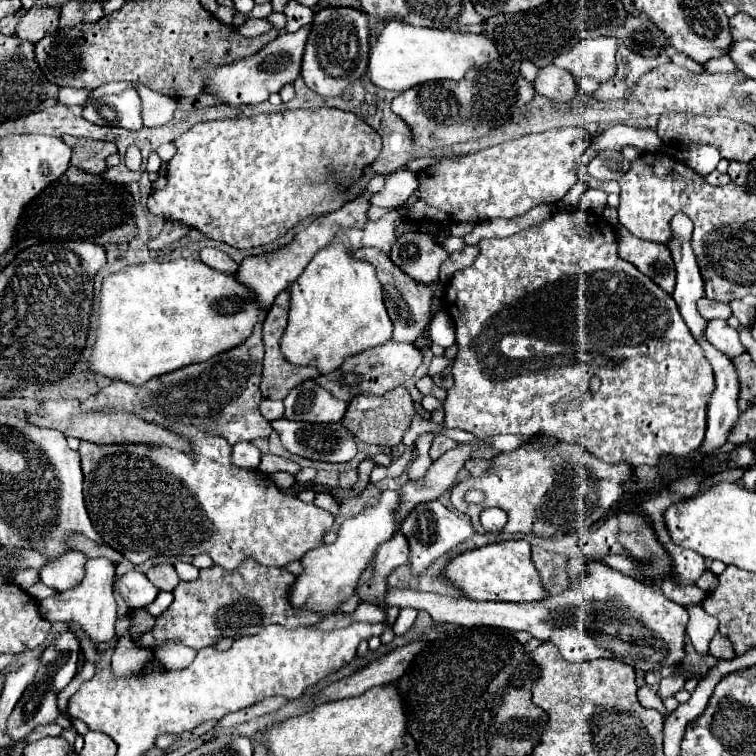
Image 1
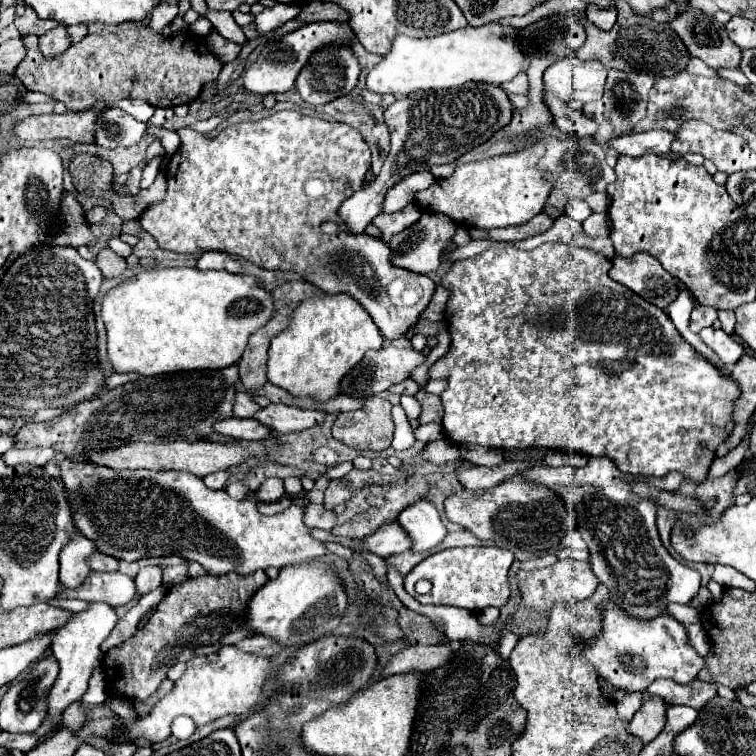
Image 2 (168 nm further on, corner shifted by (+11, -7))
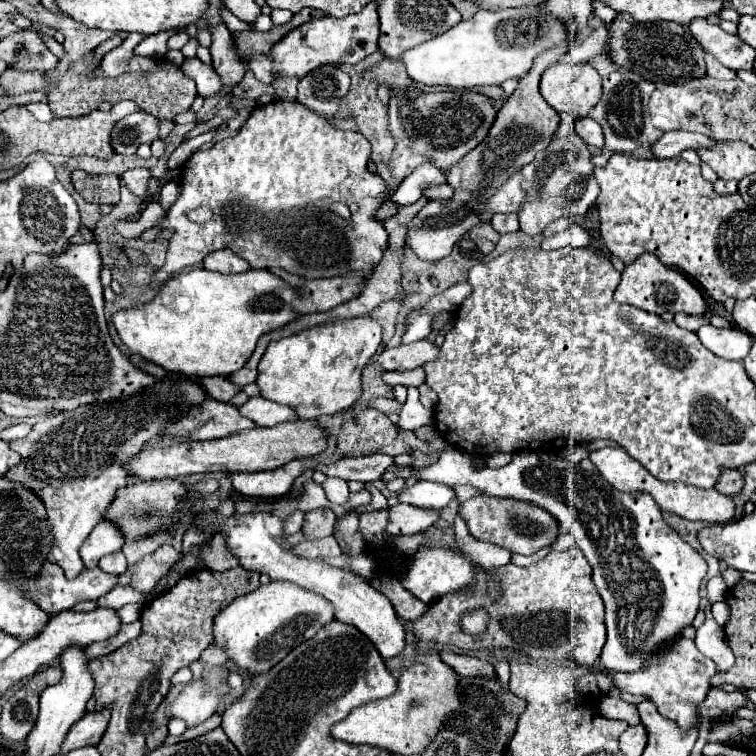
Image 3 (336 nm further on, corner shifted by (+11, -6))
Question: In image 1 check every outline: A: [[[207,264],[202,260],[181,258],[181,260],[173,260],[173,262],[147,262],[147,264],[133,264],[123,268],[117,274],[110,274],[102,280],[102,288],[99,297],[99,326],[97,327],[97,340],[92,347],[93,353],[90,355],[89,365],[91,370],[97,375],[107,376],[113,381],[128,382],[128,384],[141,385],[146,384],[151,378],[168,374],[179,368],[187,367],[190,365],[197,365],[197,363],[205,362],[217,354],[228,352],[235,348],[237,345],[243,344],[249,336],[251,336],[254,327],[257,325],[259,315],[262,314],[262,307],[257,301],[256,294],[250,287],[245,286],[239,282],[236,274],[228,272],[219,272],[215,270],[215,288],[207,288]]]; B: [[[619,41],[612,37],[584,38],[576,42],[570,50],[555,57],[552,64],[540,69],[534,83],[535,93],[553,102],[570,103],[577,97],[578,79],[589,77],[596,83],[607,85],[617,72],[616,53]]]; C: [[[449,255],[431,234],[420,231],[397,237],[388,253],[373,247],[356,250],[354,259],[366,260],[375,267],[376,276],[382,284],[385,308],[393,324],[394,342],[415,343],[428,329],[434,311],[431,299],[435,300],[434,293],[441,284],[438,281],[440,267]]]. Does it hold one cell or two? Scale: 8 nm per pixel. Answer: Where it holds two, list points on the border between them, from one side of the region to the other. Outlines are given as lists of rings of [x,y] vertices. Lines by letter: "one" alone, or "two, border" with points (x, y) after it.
A: one
B: two, border (553, 62), (563, 70), (568, 71), (577, 81)
C: two, border (388, 253), (390, 259), (398, 267), (415, 279), (423, 283), (437, 281)

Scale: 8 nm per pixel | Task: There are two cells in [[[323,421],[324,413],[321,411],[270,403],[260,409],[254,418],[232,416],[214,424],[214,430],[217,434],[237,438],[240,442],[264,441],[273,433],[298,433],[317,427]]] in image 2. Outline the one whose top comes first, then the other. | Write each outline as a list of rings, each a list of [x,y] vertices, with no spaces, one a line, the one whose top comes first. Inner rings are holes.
[[[283,403],[270,405],[260,409],[254,419],[265,427],[270,427],[278,435],[282,433],[298,433],[310,430],[321,425],[324,421],[324,413],[314,409],[298,406],[284,405]]]
[[[235,416],[220,420],[214,424],[214,430],[217,434],[237,438],[240,442],[264,441],[274,433],[273,429],[265,427],[257,419],[242,419]]]

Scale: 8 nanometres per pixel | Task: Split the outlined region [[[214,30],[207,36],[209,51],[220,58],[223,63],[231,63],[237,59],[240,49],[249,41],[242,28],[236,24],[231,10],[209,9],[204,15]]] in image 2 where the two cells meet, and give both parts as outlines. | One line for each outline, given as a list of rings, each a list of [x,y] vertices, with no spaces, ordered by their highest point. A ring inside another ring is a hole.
[[[208,8],[204,17],[208,19],[214,30],[220,33],[222,37],[239,43],[240,46],[244,46],[249,41],[242,32],[242,28],[234,21],[231,10],[213,10]]]
[[[215,30],[208,34],[207,44],[209,44],[209,51],[214,53],[214,55],[220,58],[220,60],[225,64],[231,63],[233,59],[237,59],[241,52],[240,49],[243,48],[239,43],[222,37],[222,35],[217,33]]]

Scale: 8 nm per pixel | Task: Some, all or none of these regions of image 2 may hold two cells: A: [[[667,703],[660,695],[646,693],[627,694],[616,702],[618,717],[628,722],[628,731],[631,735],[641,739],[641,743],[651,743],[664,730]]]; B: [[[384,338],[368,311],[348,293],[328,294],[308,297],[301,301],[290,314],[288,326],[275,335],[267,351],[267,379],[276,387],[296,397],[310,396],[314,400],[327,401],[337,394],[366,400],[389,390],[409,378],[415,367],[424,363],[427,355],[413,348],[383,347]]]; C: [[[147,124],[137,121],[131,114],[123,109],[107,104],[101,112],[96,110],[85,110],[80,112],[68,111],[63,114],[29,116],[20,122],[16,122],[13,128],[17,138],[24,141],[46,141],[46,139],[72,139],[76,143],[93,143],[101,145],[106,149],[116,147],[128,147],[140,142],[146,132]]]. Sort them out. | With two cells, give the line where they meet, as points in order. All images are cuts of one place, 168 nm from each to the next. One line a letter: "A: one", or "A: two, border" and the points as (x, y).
A: two, border (646, 694), (639, 709), (628, 722)
B: two, border (382, 346), (378, 349), (368, 350), (344, 375), (338, 383), (339, 393)
C: two, border (99, 111), (94, 119), (95, 141)

